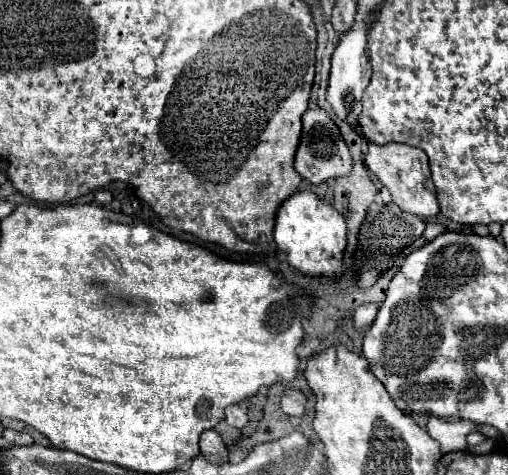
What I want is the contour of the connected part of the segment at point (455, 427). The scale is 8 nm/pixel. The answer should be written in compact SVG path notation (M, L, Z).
M430 418L428 420L428 434L440 444L442 454L446 452L458 452L468 448L466 436L470 432L478 430L478 424L468 422L468 420L456 420L456 422L448 422L448 420L438 420L438 418Z

